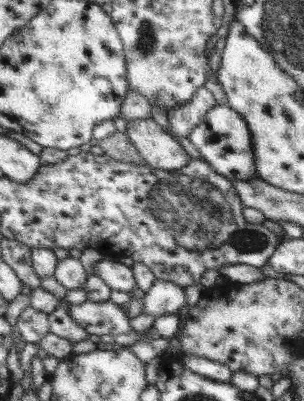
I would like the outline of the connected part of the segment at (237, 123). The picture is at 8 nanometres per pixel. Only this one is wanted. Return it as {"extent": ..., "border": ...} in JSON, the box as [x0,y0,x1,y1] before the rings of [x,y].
{"extent":[188,105,261,182],"border":[[[214,105],[191,130],[188,138],[213,170],[222,177],[228,180],[240,180],[240,182],[250,182],[250,178],[261,179],[256,175],[254,146],[250,131],[245,120],[233,108]]]}

